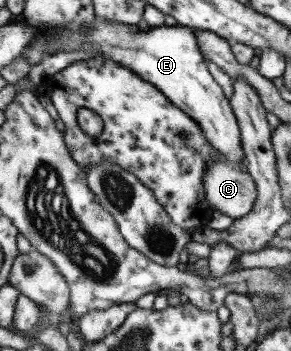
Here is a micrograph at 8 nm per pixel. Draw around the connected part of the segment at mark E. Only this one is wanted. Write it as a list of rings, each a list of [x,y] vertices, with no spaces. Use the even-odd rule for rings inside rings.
[[[95,17],[93,31],[77,31],[67,27],[63,35],[51,35],[49,31],[49,40],[51,44],[61,46],[59,52],[81,52],[95,48],[96,56],[115,60],[123,68],[138,73],[143,80],[154,84],[173,104],[199,122],[207,139],[218,148],[225,161],[241,170],[241,159],[246,160],[246,155],[236,115],[230,100],[225,99],[223,88],[213,80],[207,68],[206,57],[203,56],[193,28],[175,24],[150,27],[143,31],[137,26]]]

